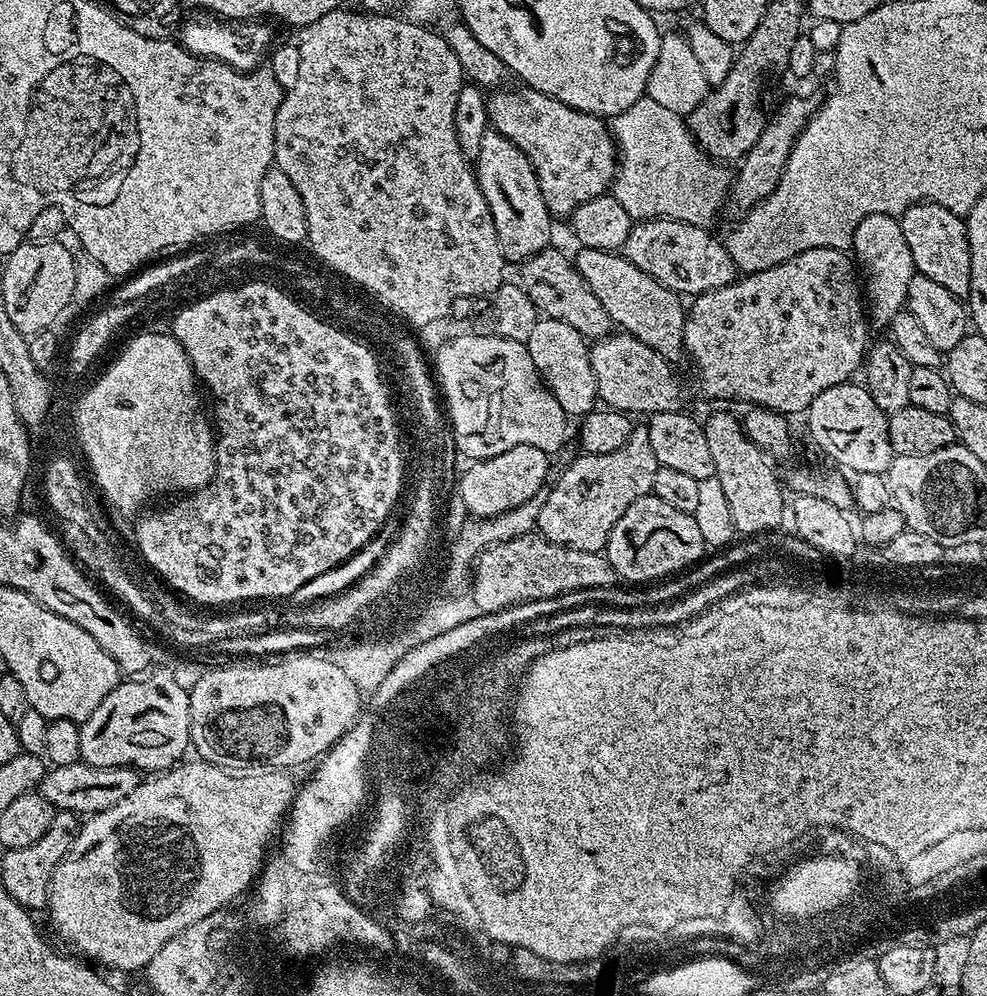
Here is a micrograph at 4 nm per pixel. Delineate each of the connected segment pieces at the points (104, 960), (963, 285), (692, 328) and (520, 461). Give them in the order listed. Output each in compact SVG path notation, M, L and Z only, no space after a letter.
M188 758L175 768L141 779L138 790L110 810L91 813L79 825L76 841L50 882L46 912L52 915L61 938L69 940L93 965L105 964L120 972L147 969L150 958L178 930L194 926L206 914L227 909L231 900L253 887L265 863L268 843L277 835L298 791L297 781L288 776L284 770L239 772Z
M909 204L908 209L898 217L898 235L904 239L908 257L917 273L955 292L957 296L967 297L970 290L970 246L968 245L968 226L965 217L946 210L937 204Z
M818 248L810 249L805 252L799 252L794 258L790 258L786 262L778 262L778 266L770 266L766 270L761 272L749 272L747 274L741 275L739 277L741 280L736 280L733 284L724 284L721 288L709 287L707 290L701 291L700 296L696 301L693 302L692 308L690 304L689 312L684 320L684 343L690 346L690 356L692 352L692 364L696 367L696 376L700 379L700 392L704 396L726 396L731 391L738 397L745 400L745 405L748 406L759 406L761 408L768 409L769 412L778 412L781 414L789 414L788 412L800 412L803 413L810 406L810 402L814 402L814 398L818 398L818 394L822 394L822 390L830 390L830 386L838 386L839 384L849 383L853 379L852 376L856 372L856 367L863 365L866 360L866 353L869 351L870 343L868 344L868 324L869 321L866 319L866 308L862 303L862 284L858 279L857 269L854 267L853 261L850 259L849 253L847 251L840 251L838 249L828 249L828 248Z
M514 446L514 450L506 450L506 454L498 454L489 460L475 461L468 466L472 468L466 469L460 480L460 500L468 511L467 515L472 518L497 516L541 495L545 487L544 479L548 476L548 460L549 453L534 446Z

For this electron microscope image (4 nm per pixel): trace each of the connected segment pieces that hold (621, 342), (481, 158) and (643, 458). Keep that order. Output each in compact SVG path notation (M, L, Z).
M623 330L601 335L597 340L600 341L591 345L588 357L594 370L596 394L601 405L625 414L633 414L632 412L644 412L643 414L679 412L685 407L684 400L680 397L680 380L672 373L673 365L661 358L653 348L646 346L646 342L634 338L629 332Z
M494 130L482 138L482 146L474 157L476 181L490 206L494 218L494 230L498 234L498 246L505 261L523 262L553 243L552 223L554 217L548 211L546 198L538 186L538 178L530 166L530 158L510 138Z
M644 426L633 427L623 446L610 454L580 454L573 464L565 466L556 485L547 489L536 523L539 535L574 550L603 553L614 522L626 514L630 502L651 493L654 474L660 467Z

